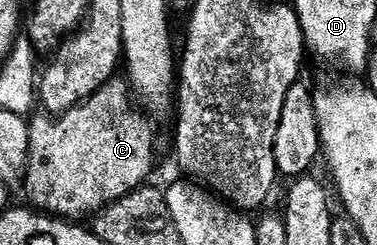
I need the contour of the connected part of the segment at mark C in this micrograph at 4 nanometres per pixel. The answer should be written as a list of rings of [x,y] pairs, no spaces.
[[[115,79],[67,113],[35,112],[28,121],[27,202],[55,217],[82,219],[139,188],[154,169],[154,133],[137,107],[129,84]]]

